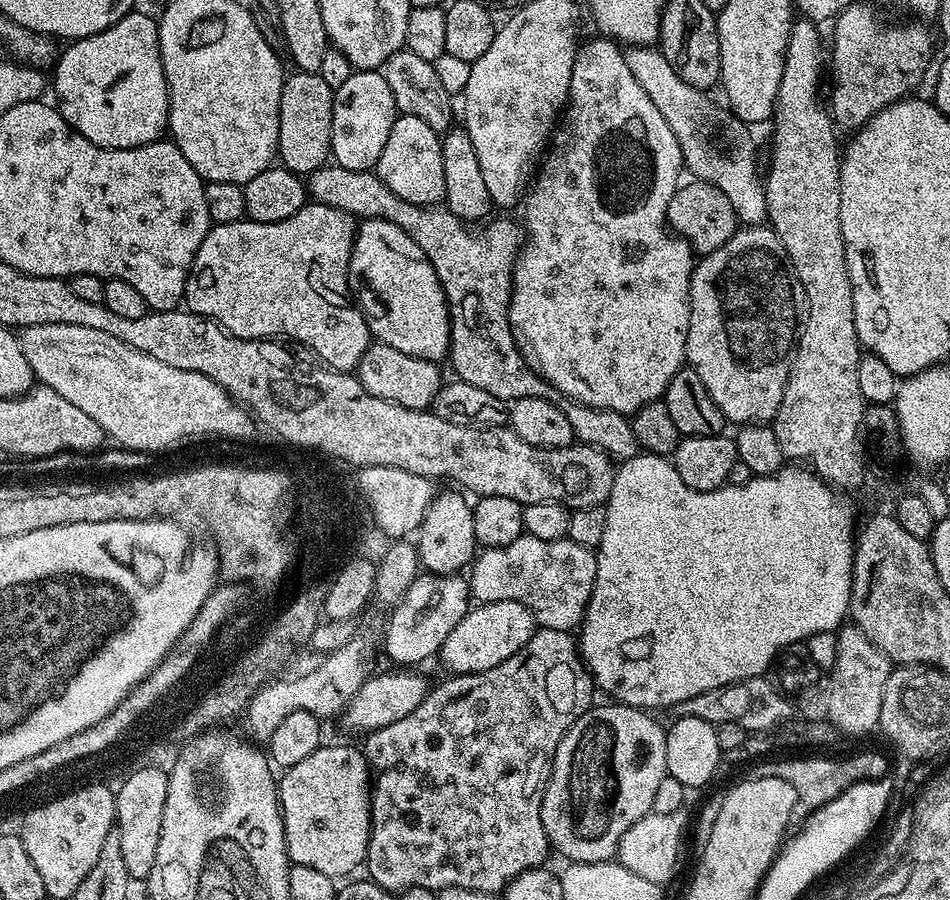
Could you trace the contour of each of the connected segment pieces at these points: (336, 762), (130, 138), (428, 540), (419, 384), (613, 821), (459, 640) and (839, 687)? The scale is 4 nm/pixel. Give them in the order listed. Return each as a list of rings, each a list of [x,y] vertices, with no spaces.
[[[348,744],[324,747],[309,751],[306,758],[279,777],[284,845],[292,864],[310,866],[327,876],[341,878],[368,859],[368,835],[372,833],[370,765],[359,747],[351,748]]]
[[[133,10],[128,12],[118,22],[114,22],[114,26],[110,26],[106,30],[102,30],[93,36],[87,36],[81,40],[73,40],[67,45],[68,48],[59,53],[58,59],[55,61],[56,68],[56,100],[64,120],[73,132],[82,134],[90,142],[94,142],[103,148],[137,148],[143,144],[149,144],[155,140],[161,139],[165,135],[168,126],[168,83],[164,77],[164,67],[162,66],[162,58],[160,57],[160,25],[157,17],[147,16],[141,10]]]
[[[459,491],[456,492],[444,492],[441,496],[439,493],[433,497],[414,536],[414,545],[422,561],[423,571],[434,576],[457,575],[463,564],[464,567],[471,565],[478,552],[472,504],[464,501],[459,496]]]
[[[372,342],[362,354],[360,364],[354,369],[354,375],[366,391],[374,394],[374,398],[392,400],[407,408],[428,410],[431,409],[442,383],[440,367],[439,363],[431,360],[402,354],[402,350],[394,350],[394,346]]]
[[[597,703],[595,706],[589,708],[588,711],[582,713],[582,715],[572,723],[570,730],[566,730],[566,734],[558,742],[556,753],[552,755],[550,771],[547,773],[546,783],[543,785],[542,795],[538,800],[542,826],[548,835],[549,845],[551,845],[555,851],[557,848],[557,850],[565,856],[565,861],[575,862],[577,864],[603,864],[611,861],[613,857],[615,857],[616,845],[619,844],[622,834],[626,834],[626,830],[630,826],[634,826],[634,822],[638,822],[638,818],[642,818],[647,812],[652,811],[654,794],[658,790],[658,785],[662,782],[662,778],[668,770],[666,766],[665,729],[662,727],[662,724],[660,728],[659,722],[652,717],[655,715],[649,714],[642,708],[632,708],[629,704],[607,703],[608,704]]]
[[[495,600],[489,604],[477,603],[469,607],[462,622],[458,622],[458,626],[454,626],[450,634],[446,634],[446,640],[442,642],[438,653],[438,660],[441,660],[446,667],[452,668],[448,670],[456,674],[490,670],[506,662],[510,654],[526,646],[526,642],[530,642],[530,638],[536,633],[537,627],[532,612],[518,602]]]
[[[844,626],[838,632],[838,658],[826,680],[828,690],[827,721],[836,727],[837,733],[848,736],[864,736],[876,732],[882,714],[882,690],[886,690],[886,678],[893,670],[892,661],[874,646],[855,626]]]

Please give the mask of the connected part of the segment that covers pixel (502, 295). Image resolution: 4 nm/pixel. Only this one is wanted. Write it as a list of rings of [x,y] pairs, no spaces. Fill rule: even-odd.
[[[329,162],[325,164],[324,167],[307,173],[306,192],[307,195],[315,201],[315,203],[334,206],[338,210],[349,212],[352,216],[357,218],[363,218],[364,220],[389,220],[390,222],[394,222],[394,226],[398,226],[402,230],[406,230],[406,234],[410,234],[410,238],[414,238],[414,242],[418,242],[418,246],[422,250],[422,254],[426,254],[426,258],[434,266],[434,270],[440,279],[440,285],[444,291],[444,296],[448,299],[448,315],[452,322],[452,337],[448,343],[448,350],[450,353],[450,361],[452,360],[452,368],[456,371],[453,372],[455,379],[465,380],[465,382],[470,386],[478,386],[478,390],[486,390],[486,394],[494,394],[494,398],[498,398],[505,402],[511,402],[518,398],[543,398],[546,402],[550,402],[554,406],[558,406],[558,410],[562,410],[562,414],[566,414],[566,419],[570,421],[570,426],[572,427],[573,437],[575,437],[579,443],[589,444],[591,448],[598,448],[601,452],[607,452],[613,461],[623,462],[641,455],[642,449],[638,442],[638,438],[634,438],[634,430],[632,429],[632,422],[629,417],[618,414],[617,412],[611,412],[605,408],[591,408],[585,404],[580,404],[577,400],[571,400],[568,396],[563,396],[557,388],[550,386],[546,381],[544,381],[544,379],[542,379],[542,377],[536,375],[531,368],[522,366],[520,351],[516,349],[516,343],[512,337],[512,327],[508,321],[508,303],[512,297],[512,270],[516,263],[516,257],[522,247],[522,228],[517,221],[515,224],[512,220],[489,219],[487,223],[483,225],[483,227],[485,226],[483,232],[483,230],[480,229],[480,226],[473,226],[471,223],[457,218],[454,213],[448,211],[447,207],[415,204],[414,202],[406,202],[406,198],[398,198],[398,194],[394,194],[394,190],[390,190],[390,186],[386,186],[386,182],[382,182],[380,177],[376,175],[375,171],[359,172],[358,170],[346,170],[341,164],[337,164],[335,162]]]

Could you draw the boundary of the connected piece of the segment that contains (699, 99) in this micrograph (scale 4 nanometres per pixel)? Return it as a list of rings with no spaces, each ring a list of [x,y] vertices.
[[[629,47],[624,52],[624,61],[626,66],[630,66],[630,74],[634,74],[634,78],[638,78],[638,86],[642,86],[642,90],[646,90],[650,102],[654,102],[654,106],[658,106],[662,118],[666,118],[666,122],[670,122],[670,130],[674,130],[674,138],[678,138],[678,146],[684,159],[683,167],[687,171],[689,168],[695,179],[705,180],[707,184],[718,186],[718,190],[722,190],[722,194],[726,194],[726,198],[730,198],[730,202],[736,207],[736,219],[741,225],[763,225],[768,214],[768,207],[764,201],[763,183],[759,179],[756,181],[756,144],[752,141],[751,134],[748,133],[751,132],[749,125],[743,124],[738,117],[733,116],[727,107],[719,108],[708,97],[711,95],[705,89],[695,88],[682,82],[682,78],[678,78],[678,74],[674,70],[674,66],[670,66],[670,62],[666,62],[666,58],[660,53],[659,47]]]

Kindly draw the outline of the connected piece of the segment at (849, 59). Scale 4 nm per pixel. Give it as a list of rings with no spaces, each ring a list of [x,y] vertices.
[[[854,2],[847,7],[846,10],[839,13],[835,17],[834,26],[834,40],[832,42],[832,56],[830,52],[830,72],[832,68],[832,76],[834,78],[834,90],[832,92],[832,104],[830,100],[830,112],[835,120],[835,123],[841,129],[848,129],[850,132],[858,130],[867,124],[868,120],[874,116],[874,114],[880,112],[886,106],[893,104],[894,101],[907,99],[920,84],[926,68],[930,62],[932,56],[932,38],[929,32],[920,24],[920,22],[909,20],[910,22],[900,22],[898,24],[888,24],[883,16],[880,14],[879,10],[874,8],[870,4],[860,4],[860,2]]]

